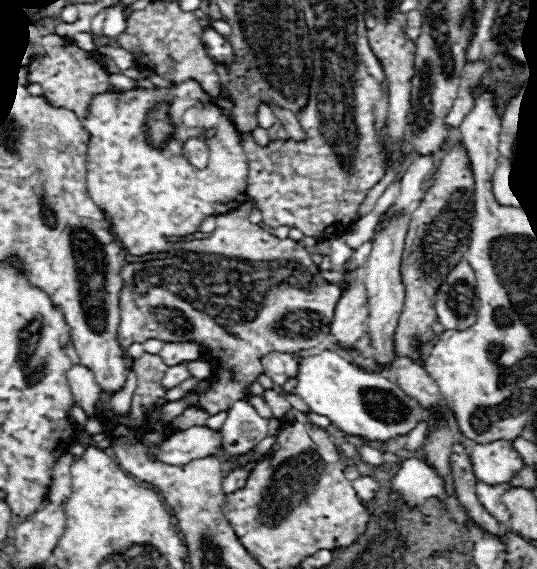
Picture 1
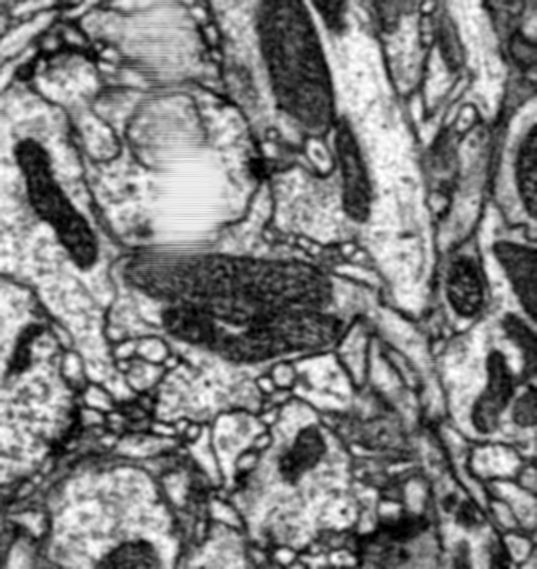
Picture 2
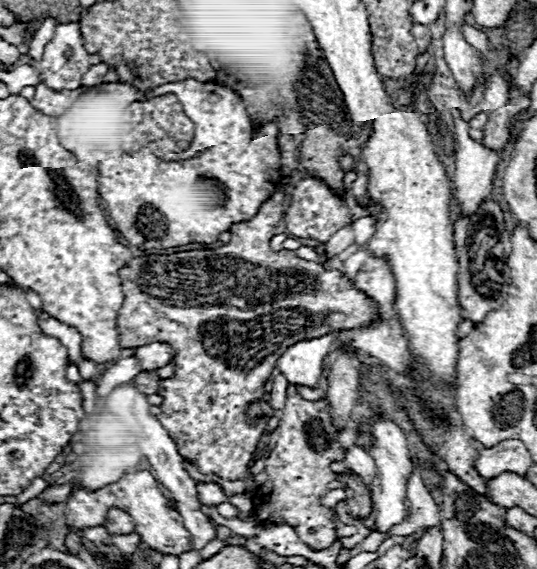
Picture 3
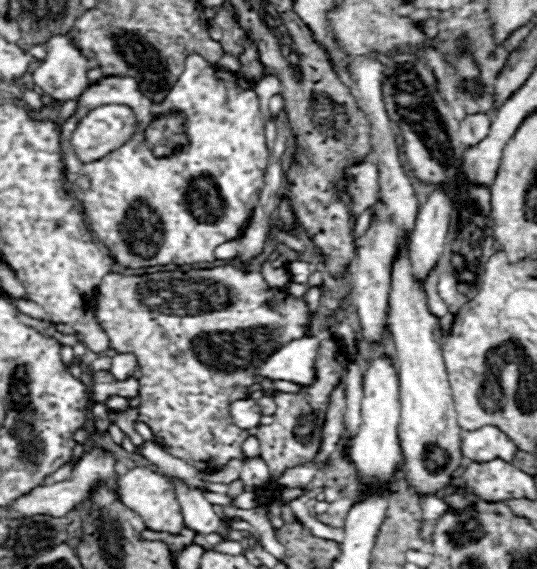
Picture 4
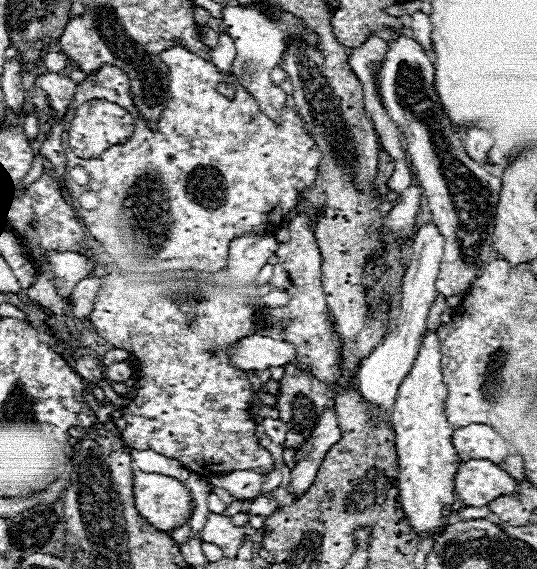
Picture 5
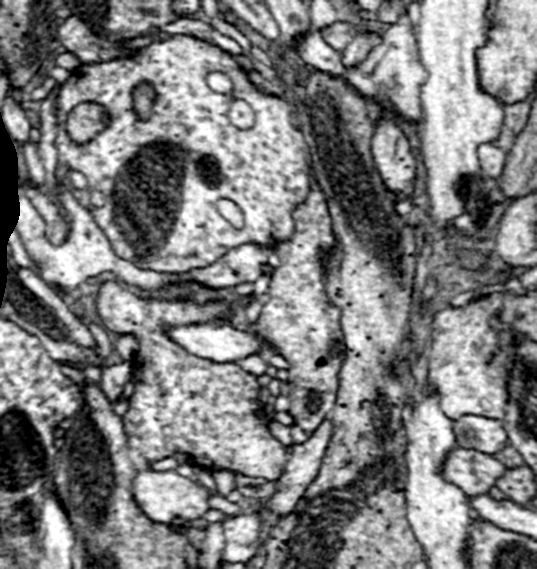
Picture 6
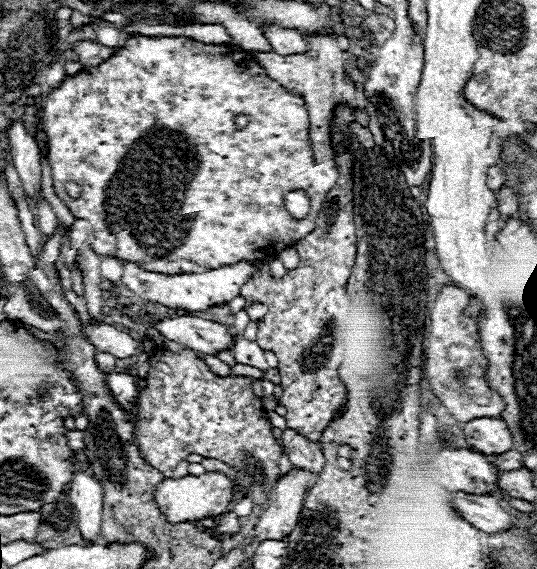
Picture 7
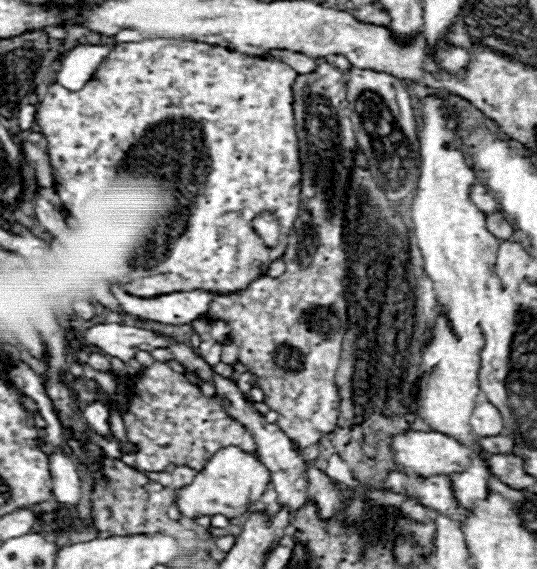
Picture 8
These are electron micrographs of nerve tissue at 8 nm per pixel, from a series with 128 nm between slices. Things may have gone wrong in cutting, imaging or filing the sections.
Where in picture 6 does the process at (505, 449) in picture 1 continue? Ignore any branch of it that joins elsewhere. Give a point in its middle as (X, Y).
(486, 434)

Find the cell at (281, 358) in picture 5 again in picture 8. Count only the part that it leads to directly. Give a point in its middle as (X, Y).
(123, 342)

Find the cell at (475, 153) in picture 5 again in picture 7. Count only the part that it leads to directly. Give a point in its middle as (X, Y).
(495, 180)

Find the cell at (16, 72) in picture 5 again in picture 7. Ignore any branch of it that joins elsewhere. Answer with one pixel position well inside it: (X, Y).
(26, 156)

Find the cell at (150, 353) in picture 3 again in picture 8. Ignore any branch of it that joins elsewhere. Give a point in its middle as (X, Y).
(96, 415)

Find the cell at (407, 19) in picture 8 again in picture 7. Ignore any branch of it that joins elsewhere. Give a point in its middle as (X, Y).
(390, 93)

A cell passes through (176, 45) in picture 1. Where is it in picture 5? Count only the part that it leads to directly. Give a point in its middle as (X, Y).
(134, 9)

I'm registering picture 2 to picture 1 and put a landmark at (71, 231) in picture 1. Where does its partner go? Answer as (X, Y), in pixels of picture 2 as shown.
(65, 223)

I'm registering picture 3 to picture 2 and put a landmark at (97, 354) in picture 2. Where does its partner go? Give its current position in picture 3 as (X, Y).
(107, 359)

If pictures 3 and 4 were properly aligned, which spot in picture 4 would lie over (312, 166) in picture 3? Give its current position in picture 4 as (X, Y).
(290, 166)

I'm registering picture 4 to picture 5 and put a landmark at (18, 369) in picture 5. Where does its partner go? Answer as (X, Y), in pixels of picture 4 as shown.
(21, 373)

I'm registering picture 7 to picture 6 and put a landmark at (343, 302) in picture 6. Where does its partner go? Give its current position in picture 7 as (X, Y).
(342, 300)

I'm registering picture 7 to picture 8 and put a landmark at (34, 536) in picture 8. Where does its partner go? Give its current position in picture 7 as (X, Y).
(52, 529)

